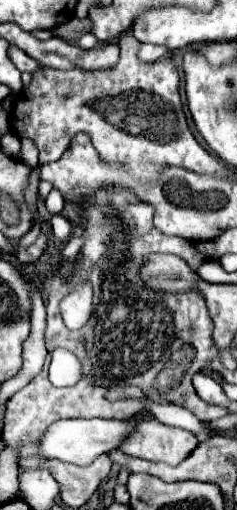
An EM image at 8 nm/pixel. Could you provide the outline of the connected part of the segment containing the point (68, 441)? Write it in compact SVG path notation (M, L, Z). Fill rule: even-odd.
M102 418L58 420L44 434L44 438L40 442L40 452L44 458L58 458L62 462L88 466L100 454L108 454L110 450L118 448L118 444L122 444L122 440L126 440L126 436L130 436L130 432L134 432L134 424L124 422L124 420L102 420Z

